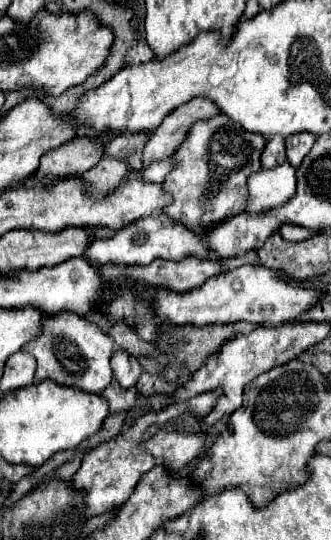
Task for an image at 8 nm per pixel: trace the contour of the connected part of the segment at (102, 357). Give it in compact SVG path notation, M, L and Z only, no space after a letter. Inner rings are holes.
M71 312L45 316L41 336L25 344L23 350L31 352L37 358L35 380L51 378L57 384L73 386L89 394L99 394L113 380L109 360L115 352L115 342L107 334L103 334L95 324Z

